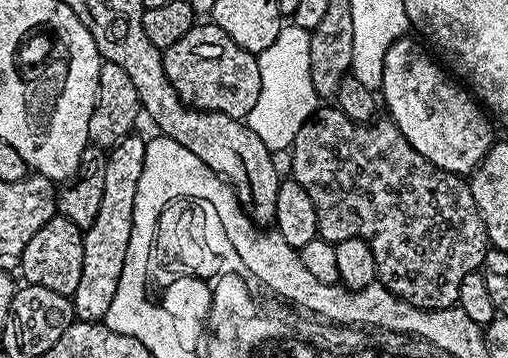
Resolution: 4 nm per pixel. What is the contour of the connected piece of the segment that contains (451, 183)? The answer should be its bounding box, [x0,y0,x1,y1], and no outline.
[289,105,489,311]

